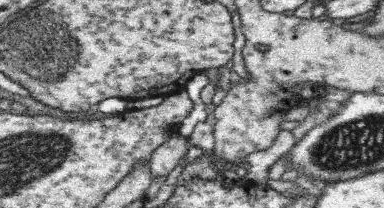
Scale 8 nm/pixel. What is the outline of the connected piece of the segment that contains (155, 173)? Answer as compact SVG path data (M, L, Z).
M178 133L171 135L168 140L157 146L148 162L151 178L168 177L179 164L178 160L186 154L186 150L188 150L187 138Z

